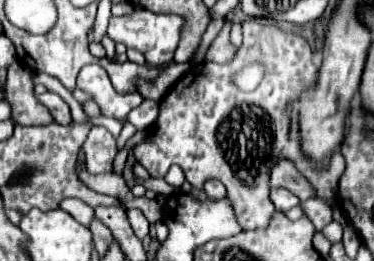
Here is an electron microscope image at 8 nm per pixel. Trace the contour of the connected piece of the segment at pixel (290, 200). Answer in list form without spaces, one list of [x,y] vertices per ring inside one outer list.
[[[271,189],[271,201],[275,205],[277,211],[289,211],[291,207],[299,205],[299,197],[295,197],[293,193],[289,193],[287,189]]]

